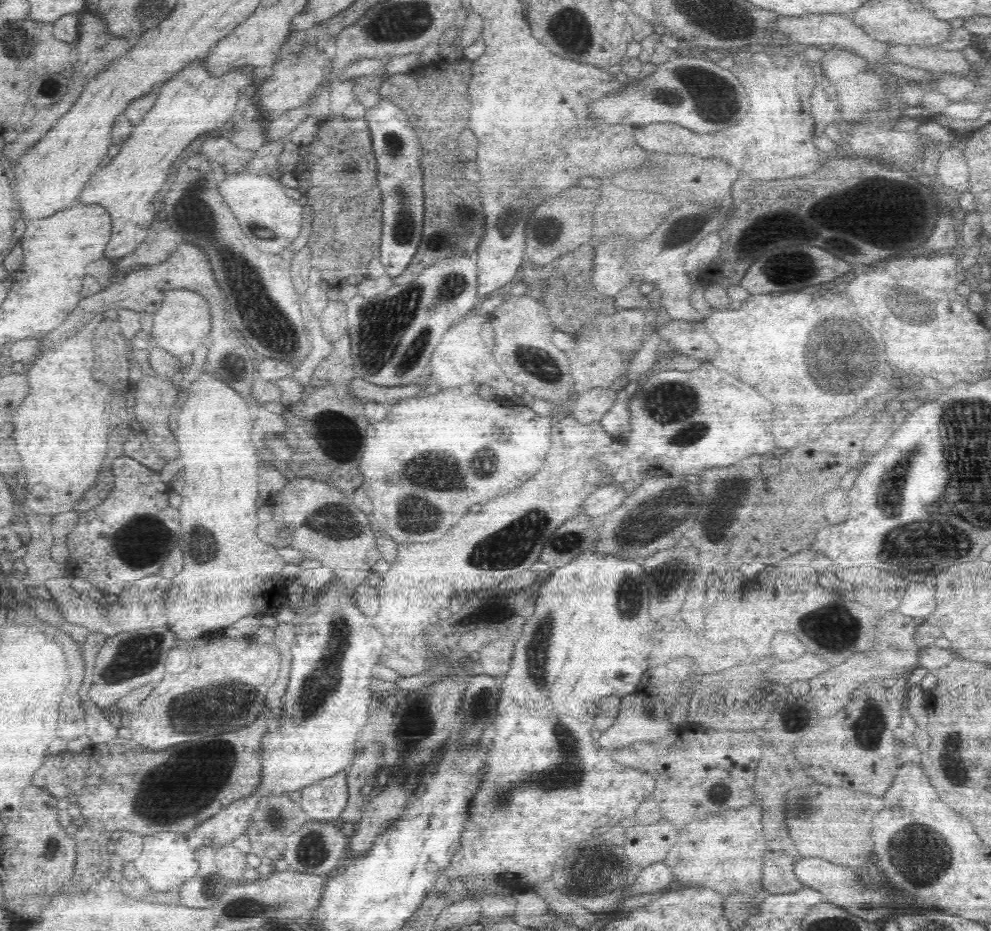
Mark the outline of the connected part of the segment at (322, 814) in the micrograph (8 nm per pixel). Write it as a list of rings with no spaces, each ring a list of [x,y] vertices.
[[[338,772],[326,780],[319,780],[300,791],[301,807],[312,821],[326,818],[338,821],[348,800],[347,772]]]

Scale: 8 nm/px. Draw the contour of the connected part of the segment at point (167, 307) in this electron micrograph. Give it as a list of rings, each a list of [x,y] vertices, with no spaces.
[[[174,289],[166,292],[164,300],[151,313],[152,328],[150,336],[153,345],[160,346],[174,357],[194,352],[209,340],[211,332],[210,305],[198,291]]]

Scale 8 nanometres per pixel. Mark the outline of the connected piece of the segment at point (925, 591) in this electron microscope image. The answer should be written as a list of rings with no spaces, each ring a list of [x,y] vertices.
[[[910,584],[897,611],[910,618],[924,619],[936,608],[936,592],[928,584]]]

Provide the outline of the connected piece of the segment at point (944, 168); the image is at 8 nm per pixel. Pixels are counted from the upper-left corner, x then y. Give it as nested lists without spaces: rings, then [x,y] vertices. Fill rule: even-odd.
[[[950,146],[941,152],[942,160],[938,166],[938,174],[950,188],[964,188],[971,178],[966,157],[962,149]]]

